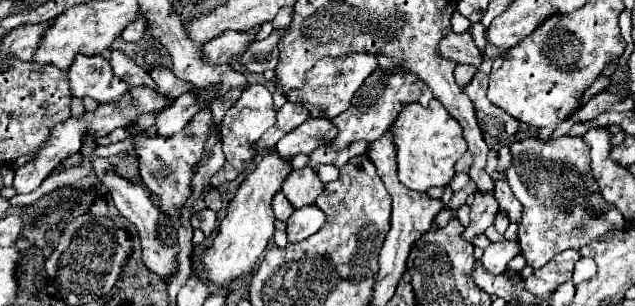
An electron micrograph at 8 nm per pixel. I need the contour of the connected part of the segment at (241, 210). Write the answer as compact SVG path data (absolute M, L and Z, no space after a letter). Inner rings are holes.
M269 147L267 153L261 157L257 167L245 177L241 187L237 189L235 197L231 199L227 207L227 215L219 225L219 233L213 239L211 249L207 249L201 255L201 261L207 269L209 281L227 287L231 281L235 281L239 275L251 273L253 265L257 263L259 255L265 251L269 239L273 237L273 209L271 209L271 199L275 193L281 189L283 179L291 173L291 159L285 159L277 153L275 147ZM243 245L243 247L239 247Z

